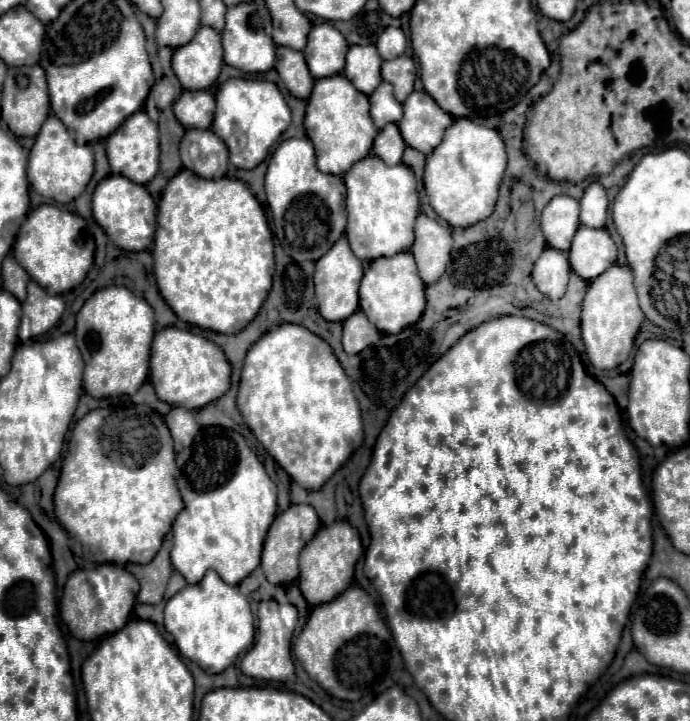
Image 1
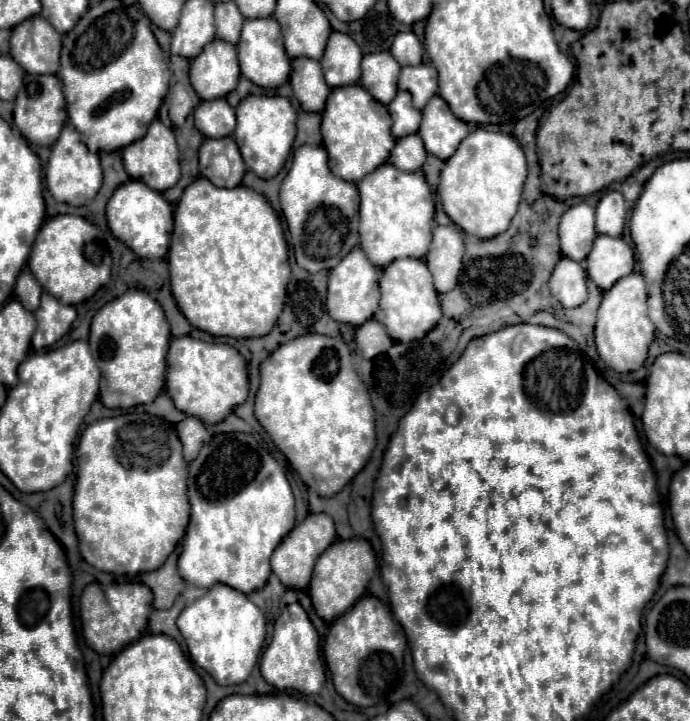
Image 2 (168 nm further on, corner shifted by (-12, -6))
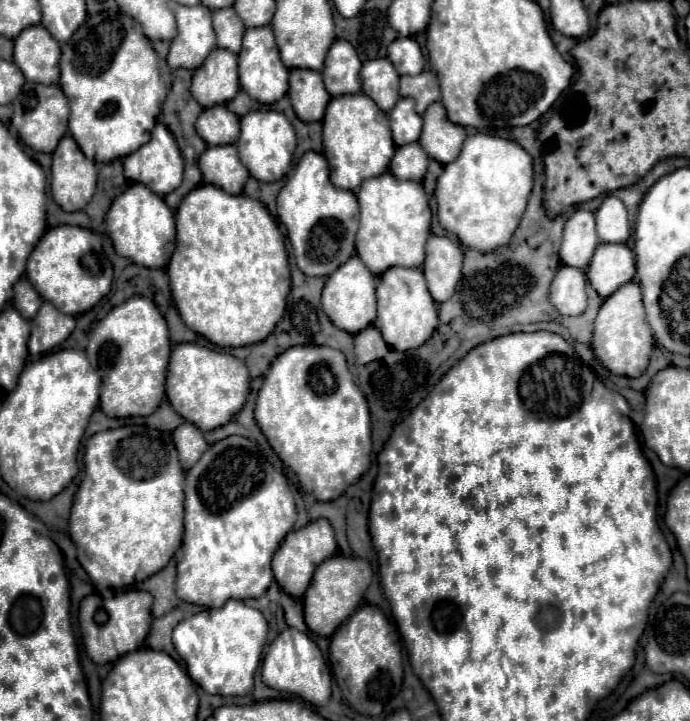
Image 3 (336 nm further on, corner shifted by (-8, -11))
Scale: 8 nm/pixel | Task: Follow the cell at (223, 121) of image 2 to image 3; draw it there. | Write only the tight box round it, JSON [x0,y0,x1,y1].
[196,105,240,145]

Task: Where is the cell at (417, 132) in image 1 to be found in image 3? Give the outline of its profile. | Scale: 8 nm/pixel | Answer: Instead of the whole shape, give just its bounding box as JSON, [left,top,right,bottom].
[418,103,466,165]

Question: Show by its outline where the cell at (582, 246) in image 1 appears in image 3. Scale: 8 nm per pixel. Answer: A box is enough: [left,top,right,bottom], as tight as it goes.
[586,243,634,299]

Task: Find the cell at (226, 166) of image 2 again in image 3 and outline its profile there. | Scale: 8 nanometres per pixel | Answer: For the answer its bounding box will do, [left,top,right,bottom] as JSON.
[198,145,248,195]

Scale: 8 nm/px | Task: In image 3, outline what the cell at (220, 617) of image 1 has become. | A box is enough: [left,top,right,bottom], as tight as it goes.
[172,599,268,695]

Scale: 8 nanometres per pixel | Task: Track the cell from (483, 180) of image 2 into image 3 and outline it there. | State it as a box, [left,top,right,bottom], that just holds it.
[436,133,532,253]

